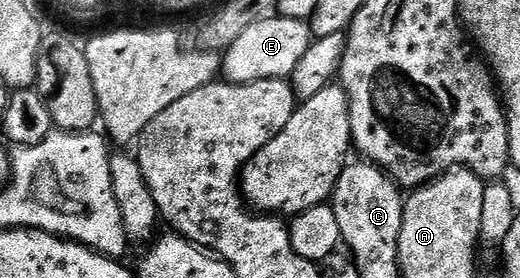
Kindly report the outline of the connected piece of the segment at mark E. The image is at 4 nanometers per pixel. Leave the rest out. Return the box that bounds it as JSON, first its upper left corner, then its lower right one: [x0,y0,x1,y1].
[222,16,313,84]

